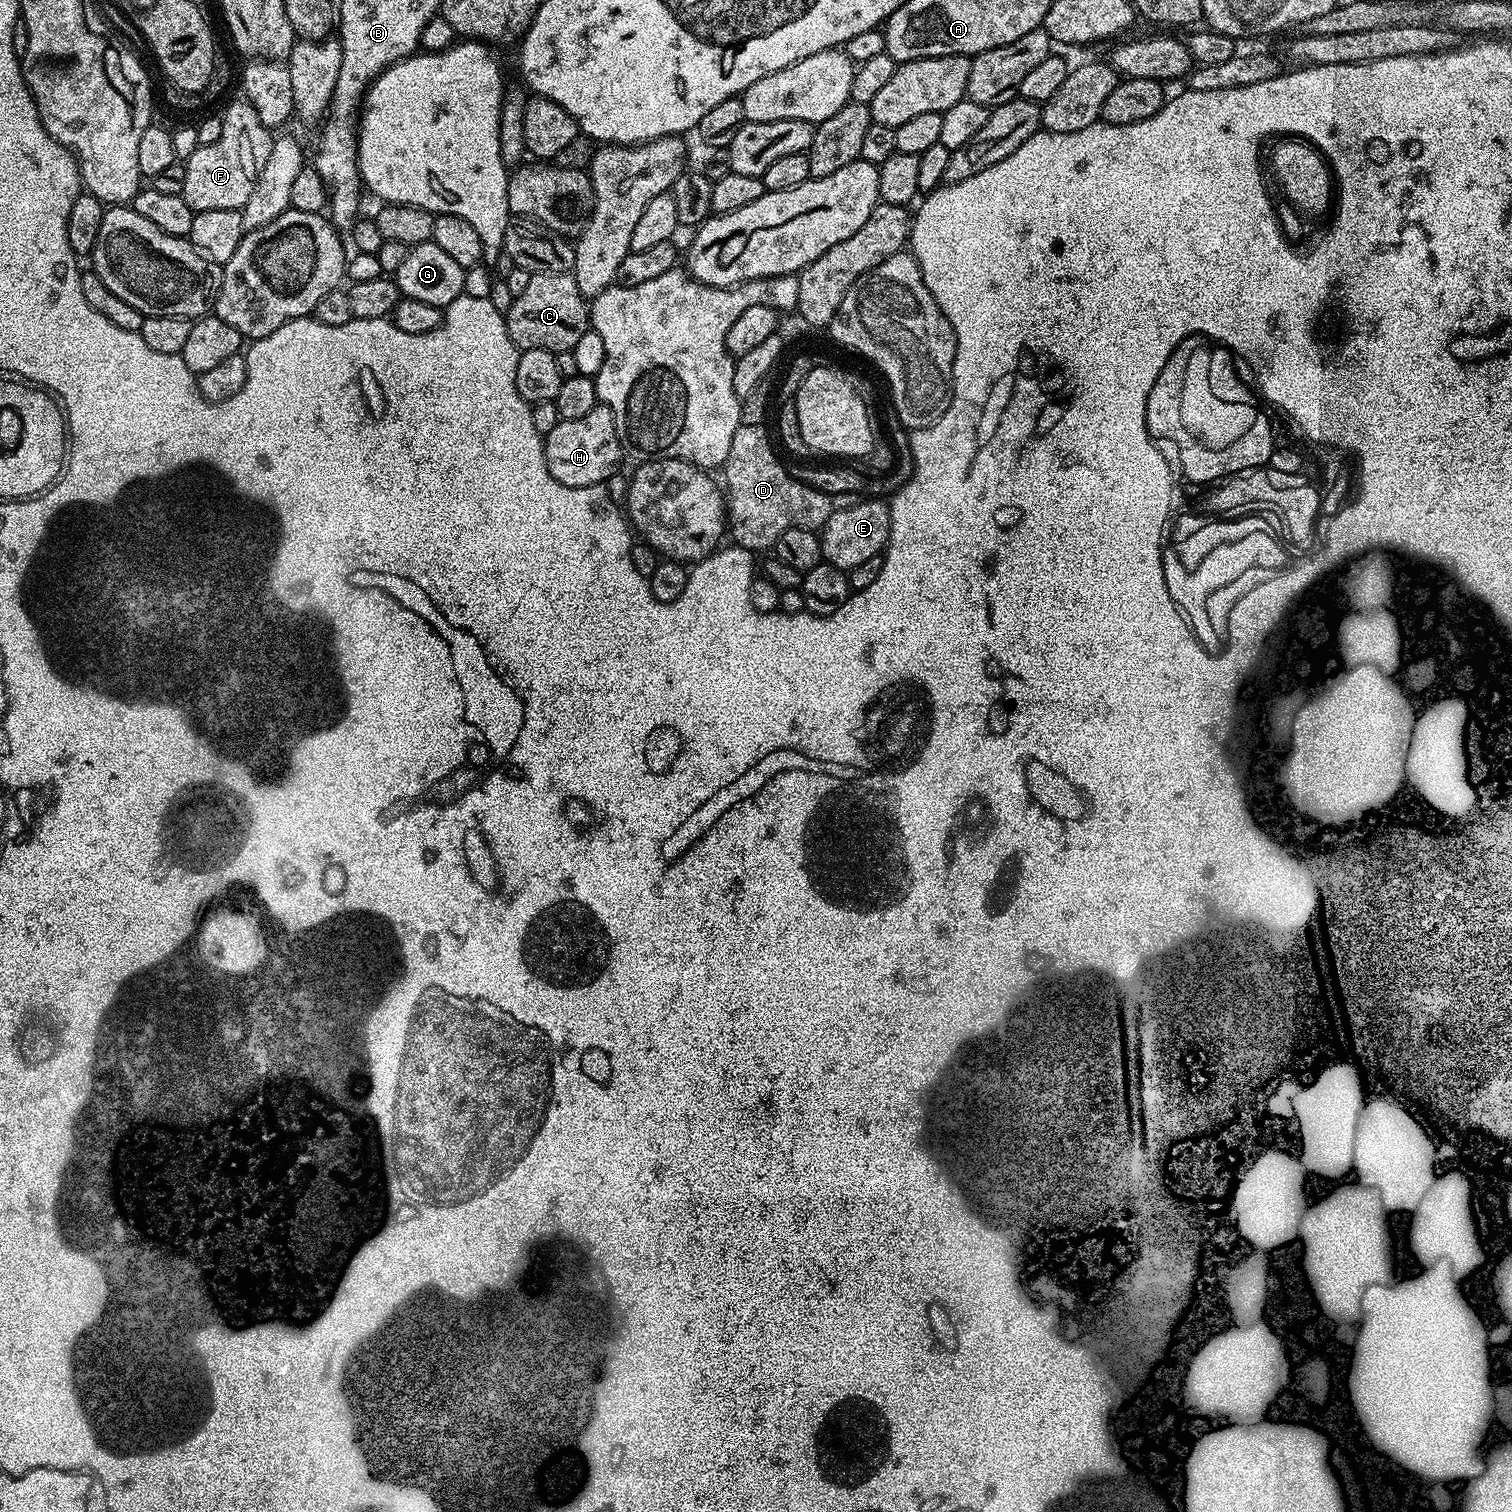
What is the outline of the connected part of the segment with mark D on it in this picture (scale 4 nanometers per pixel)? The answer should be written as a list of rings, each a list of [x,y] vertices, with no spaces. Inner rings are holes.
[[[764,424],[736,428],[734,439],[730,442],[730,454],[722,465],[722,488],[726,493],[726,524],[730,529],[730,536],[736,539],[733,541],[739,547],[746,548],[753,554],[759,554],[763,548],[771,549],[778,537],[791,528],[823,528],[834,511],[833,497],[814,490],[809,484],[803,484],[791,471],[784,469],[783,462],[776,457],[776,452],[772,449],[772,440],[766,429]]]

